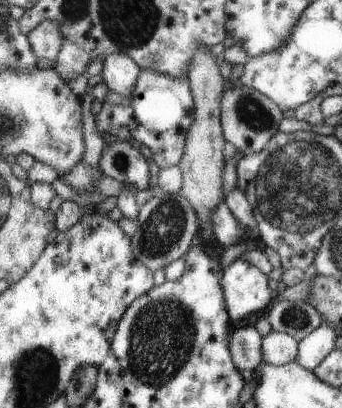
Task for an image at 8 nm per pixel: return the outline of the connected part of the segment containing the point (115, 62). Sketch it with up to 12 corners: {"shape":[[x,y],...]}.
{"shape":[[113,53],[102,75],[108,89],[126,102],[139,67],[129,57]]}

